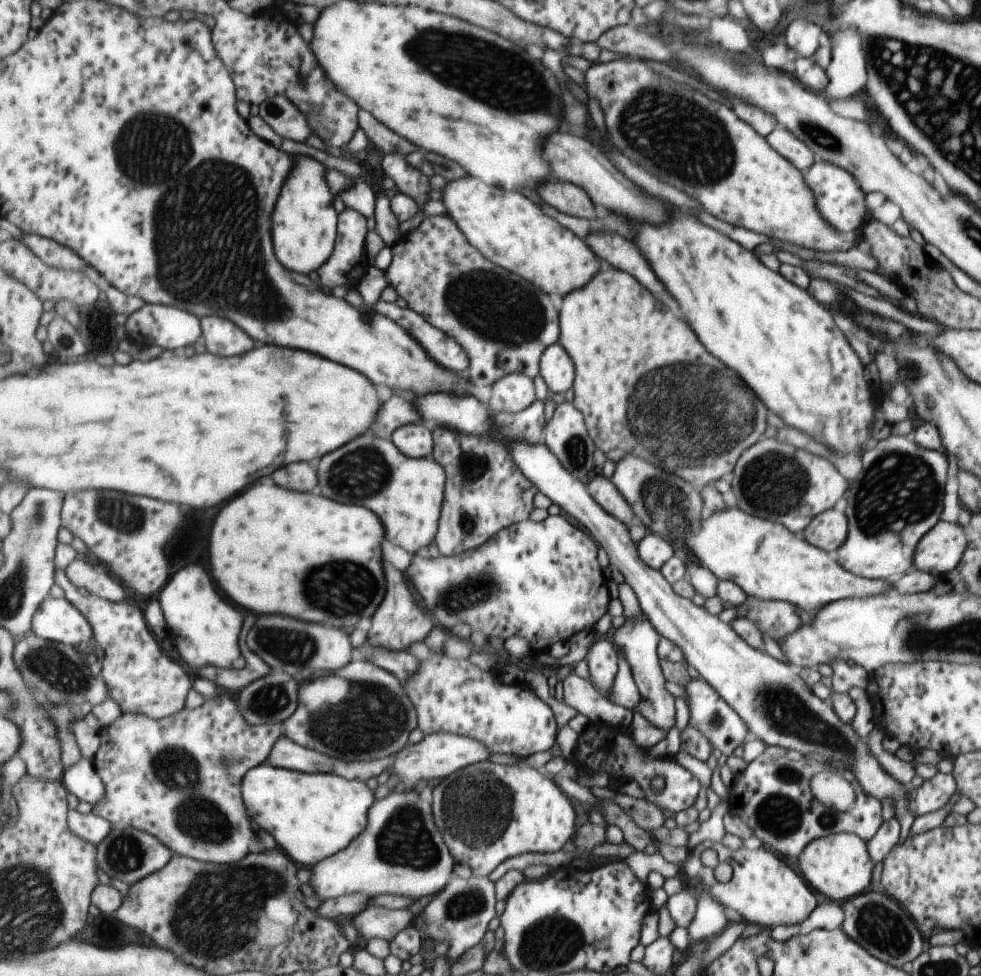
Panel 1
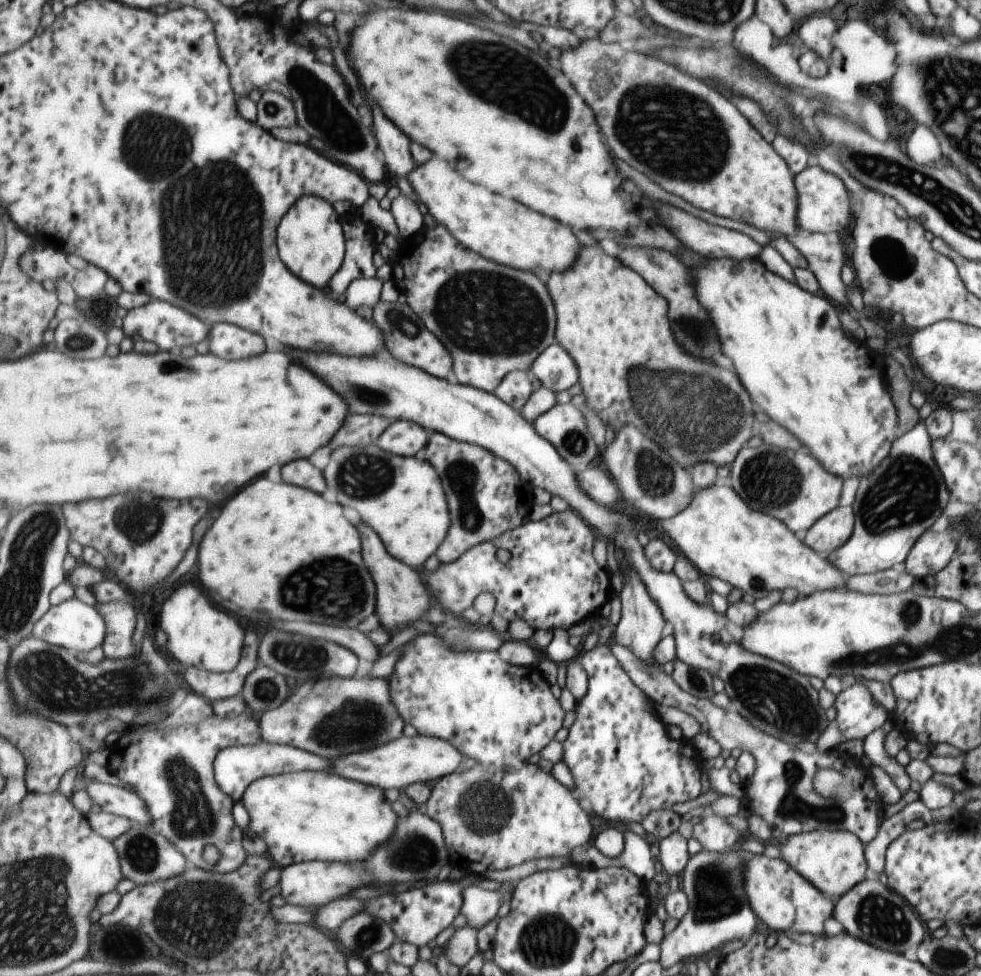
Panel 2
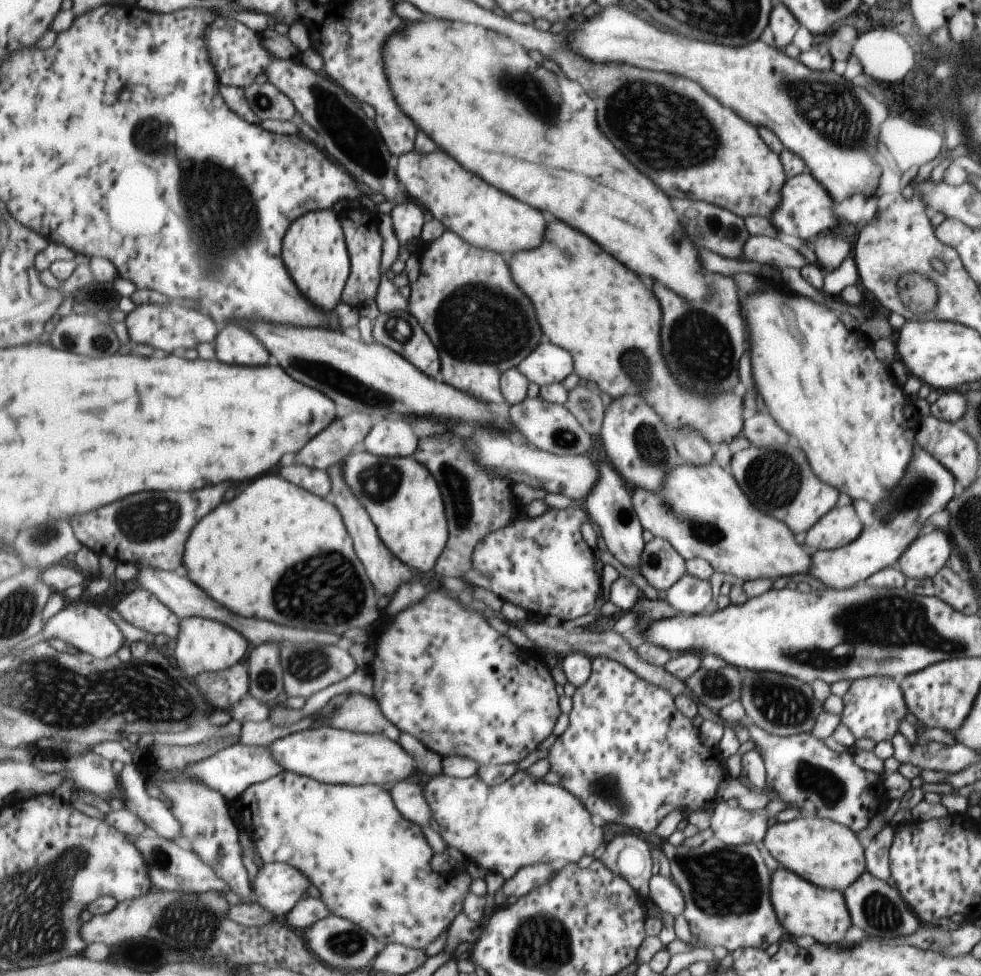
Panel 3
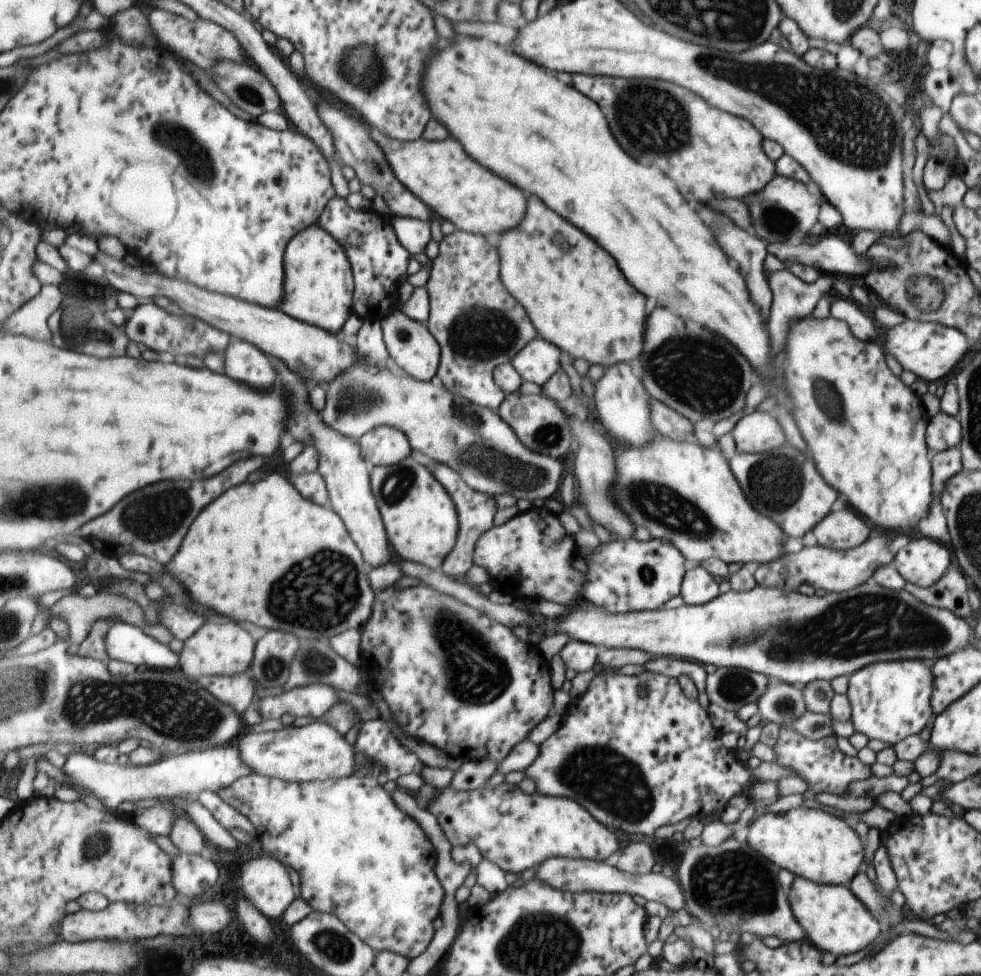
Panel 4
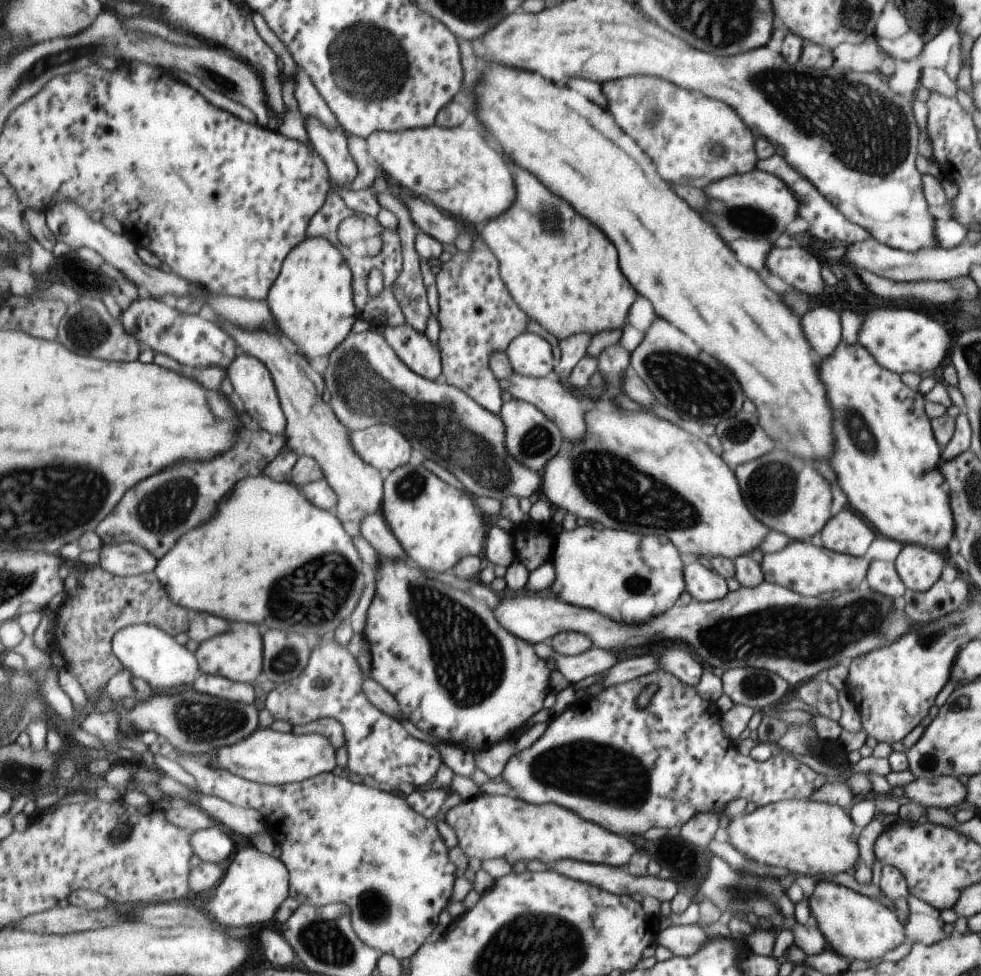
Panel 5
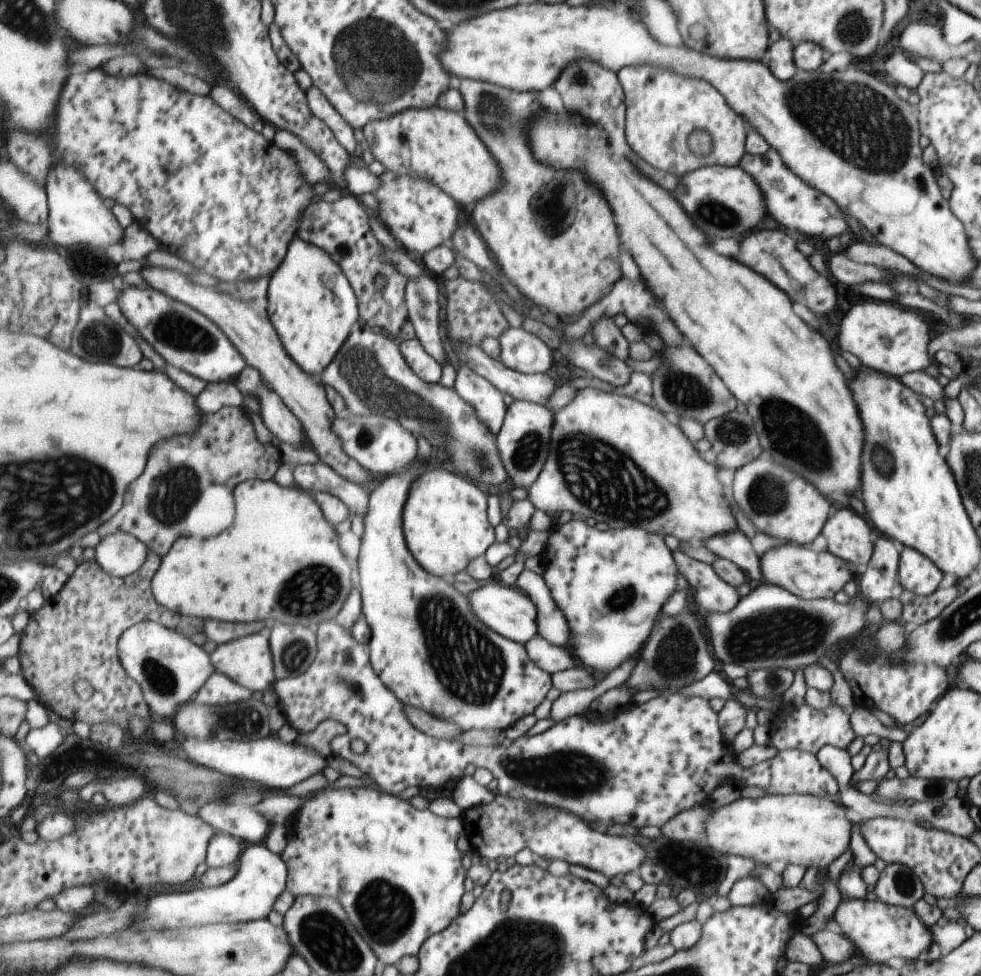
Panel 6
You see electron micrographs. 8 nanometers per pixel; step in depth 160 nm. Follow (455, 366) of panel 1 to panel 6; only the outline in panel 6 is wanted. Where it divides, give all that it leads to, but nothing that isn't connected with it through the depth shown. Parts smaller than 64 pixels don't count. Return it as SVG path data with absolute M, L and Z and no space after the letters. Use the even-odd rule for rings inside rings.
M418 338L402 341L400 349L411 368L421 378L429 383L441 382L441 377L444 375L443 364L437 362L437 359L428 353Z

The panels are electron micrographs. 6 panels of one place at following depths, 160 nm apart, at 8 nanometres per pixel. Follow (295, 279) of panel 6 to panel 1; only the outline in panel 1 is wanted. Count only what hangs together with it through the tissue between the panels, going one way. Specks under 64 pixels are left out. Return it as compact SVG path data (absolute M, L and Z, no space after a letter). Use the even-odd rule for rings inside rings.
M294 154L297 172L293 178L289 176L289 184L285 192L281 192L281 200L277 200L277 212L273 214L273 242L277 248L277 258L281 264L309 274L315 272L332 258L336 248L337 210L333 208L333 200L337 197L332 191L325 174L325 166L311 156Z

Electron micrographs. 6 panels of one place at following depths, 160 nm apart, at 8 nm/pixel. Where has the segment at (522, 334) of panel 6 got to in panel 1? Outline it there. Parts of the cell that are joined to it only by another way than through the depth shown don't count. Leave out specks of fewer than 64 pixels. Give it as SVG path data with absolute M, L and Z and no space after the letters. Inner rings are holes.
M560 342L544 352L540 360L540 374L551 394L562 394L573 388L576 382L576 363Z

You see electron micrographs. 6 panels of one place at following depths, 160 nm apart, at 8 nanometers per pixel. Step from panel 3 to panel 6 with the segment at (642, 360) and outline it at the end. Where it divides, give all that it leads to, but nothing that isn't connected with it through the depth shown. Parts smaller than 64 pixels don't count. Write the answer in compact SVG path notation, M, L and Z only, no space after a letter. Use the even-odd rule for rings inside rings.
M460 79L461 82L457 82L456 86L461 91L463 95L465 104L467 104L465 111L466 119L473 125L473 128L477 132L481 132L481 138L485 140L485 144L489 144L489 150L497 156L499 164L501 164L501 170L503 170L502 175L504 176L503 184L501 188L493 193L490 197L485 197L485 200L481 200L479 203L473 206L470 214L472 216L473 222L475 222L476 228L480 232L481 236L486 240L488 248L492 250L494 256L498 260L499 268L502 269L502 272L508 278L508 280L515 285L521 296L529 299L530 302L535 307L541 308L541 310L547 310L554 312L559 317L560 316L579 316L583 314L589 306L593 306L595 302L599 302L611 288L613 284L617 282L619 278L619 240L617 240L617 226L615 226L615 220L613 220L613 212L607 204L607 200L601 196L601 192L591 186L587 182L587 178L579 176L577 172L561 172L557 168L541 168L541 164L535 162L533 154L529 154L529 148L525 148L525 124L527 120L537 114L541 110L541 104L537 102L537 94L533 92L515 92L515 90L509 90L509 88L501 88L501 86L495 86L495 84L489 84L489 82L479 82L479 80L473 79ZM563 174L569 174L569 176L575 176L573 182L575 182L575 192L577 192L577 208L567 208L565 202L563 202L563 182L561 182L561 176Z

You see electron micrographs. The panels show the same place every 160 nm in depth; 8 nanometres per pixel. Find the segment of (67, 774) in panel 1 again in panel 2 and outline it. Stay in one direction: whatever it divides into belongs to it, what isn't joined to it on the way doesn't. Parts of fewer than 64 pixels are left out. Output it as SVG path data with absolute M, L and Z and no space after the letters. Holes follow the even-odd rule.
M96 779L86 781L86 791L101 810L130 818L132 821L149 827L152 820L149 818L146 804L139 798L139 795L117 784L99 782Z

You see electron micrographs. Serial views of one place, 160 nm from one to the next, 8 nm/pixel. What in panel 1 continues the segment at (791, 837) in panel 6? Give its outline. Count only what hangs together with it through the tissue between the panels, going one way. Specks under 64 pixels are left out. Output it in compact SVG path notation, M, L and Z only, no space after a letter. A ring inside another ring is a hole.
M831 833L813 839L797 856L798 870L819 894L839 903L863 893L871 880L871 857L861 837L854 833Z

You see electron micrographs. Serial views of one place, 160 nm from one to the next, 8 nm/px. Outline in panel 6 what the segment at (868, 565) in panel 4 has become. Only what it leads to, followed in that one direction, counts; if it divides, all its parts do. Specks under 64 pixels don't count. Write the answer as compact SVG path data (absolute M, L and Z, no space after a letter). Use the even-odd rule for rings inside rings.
M784 542L759 557L761 574L765 583L788 589L790 593L804 599L832 598L837 590L842 590L851 578L849 566L841 557L829 551L811 552L807 546Z

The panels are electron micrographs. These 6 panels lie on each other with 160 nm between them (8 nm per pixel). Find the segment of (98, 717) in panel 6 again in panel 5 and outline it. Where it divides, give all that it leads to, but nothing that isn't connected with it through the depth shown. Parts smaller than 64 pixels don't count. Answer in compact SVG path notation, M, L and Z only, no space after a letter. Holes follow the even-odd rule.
M97 564L88 567L86 571L82 568L78 574L76 598L71 599L69 597L56 616L58 620L55 631L56 649L62 653L65 663L72 667L73 674L77 677L85 694L96 703L96 700L99 699L98 696L102 695L105 686L107 686L107 682L111 680L111 676L115 676L117 672L121 672L125 668L121 660L117 658L116 653L113 652L112 640L117 632L131 625L145 623L155 625L157 628L177 636L181 632L188 632L193 615L194 613L190 609L185 609L173 602L172 597L161 584L155 572L124 577L113 574Z

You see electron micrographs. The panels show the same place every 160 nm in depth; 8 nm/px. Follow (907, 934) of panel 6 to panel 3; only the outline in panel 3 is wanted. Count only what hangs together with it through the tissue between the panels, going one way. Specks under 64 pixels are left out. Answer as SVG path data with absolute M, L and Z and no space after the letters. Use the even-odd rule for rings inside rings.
M778 866L770 873L768 884L772 909L779 924L789 936L811 936L815 943L831 944L843 940L843 932L851 926L851 916L842 892L838 890L815 888L804 877Z

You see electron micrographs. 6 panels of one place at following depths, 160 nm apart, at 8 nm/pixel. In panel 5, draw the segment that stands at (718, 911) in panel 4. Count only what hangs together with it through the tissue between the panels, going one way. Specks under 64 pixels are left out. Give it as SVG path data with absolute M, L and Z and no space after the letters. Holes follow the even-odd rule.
M711 855L707 861L706 877L698 884L698 894L701 901L707 899L711 904L718 908L721 912L731 912L731 914L749 914L753 912L755 916L763 918L770 924L769 931L778 934L781 930L789 930L793 935L793 945L801 948L807 956L813 956L817 952L821 952L823 948L823 936L817 930L816 926L811 924L798 924L793 918L794 904L789 901L785 895L784 888L780 885L778 876L782 875L782 871L776 871L771 868L777 875L765 873L764 875L755 875L745 871L735 870L731 868L721 857Z

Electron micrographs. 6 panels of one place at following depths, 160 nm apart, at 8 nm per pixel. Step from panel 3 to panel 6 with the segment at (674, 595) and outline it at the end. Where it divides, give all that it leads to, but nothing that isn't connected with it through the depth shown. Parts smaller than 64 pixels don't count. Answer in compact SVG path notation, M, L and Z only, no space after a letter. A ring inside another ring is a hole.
M673 552L677 573L693 590L693 600L699 610L707 613L724 613L738 601L735 589L712 569L710 564L690 558L682 552Z

